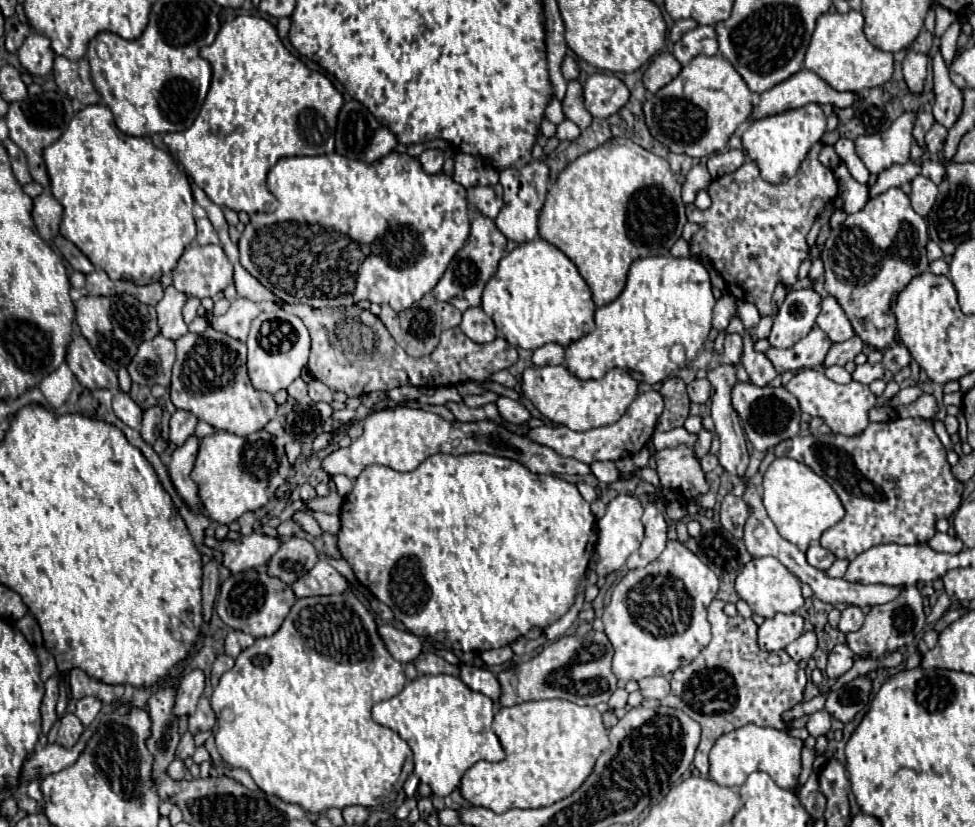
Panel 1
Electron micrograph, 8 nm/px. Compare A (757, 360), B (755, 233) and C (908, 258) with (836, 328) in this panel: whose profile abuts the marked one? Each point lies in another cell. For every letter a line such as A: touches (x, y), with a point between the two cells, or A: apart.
A: apart
B: apart
C: touches (844, 312)

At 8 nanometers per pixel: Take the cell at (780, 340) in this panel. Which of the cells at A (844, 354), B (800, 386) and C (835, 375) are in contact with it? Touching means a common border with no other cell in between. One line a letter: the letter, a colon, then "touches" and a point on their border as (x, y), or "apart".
A: apart
B: apart
C: apart

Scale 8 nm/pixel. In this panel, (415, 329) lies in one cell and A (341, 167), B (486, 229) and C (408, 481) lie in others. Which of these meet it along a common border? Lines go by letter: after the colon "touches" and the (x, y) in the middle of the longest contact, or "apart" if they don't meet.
A: touches (405, 308)
B: touches (446, 302)
C: apart

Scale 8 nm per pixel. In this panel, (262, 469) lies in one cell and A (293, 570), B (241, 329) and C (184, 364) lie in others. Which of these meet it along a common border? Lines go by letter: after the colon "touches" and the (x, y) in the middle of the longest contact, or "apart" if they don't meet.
A: apart
B: apart
C: touches (239, 434)

